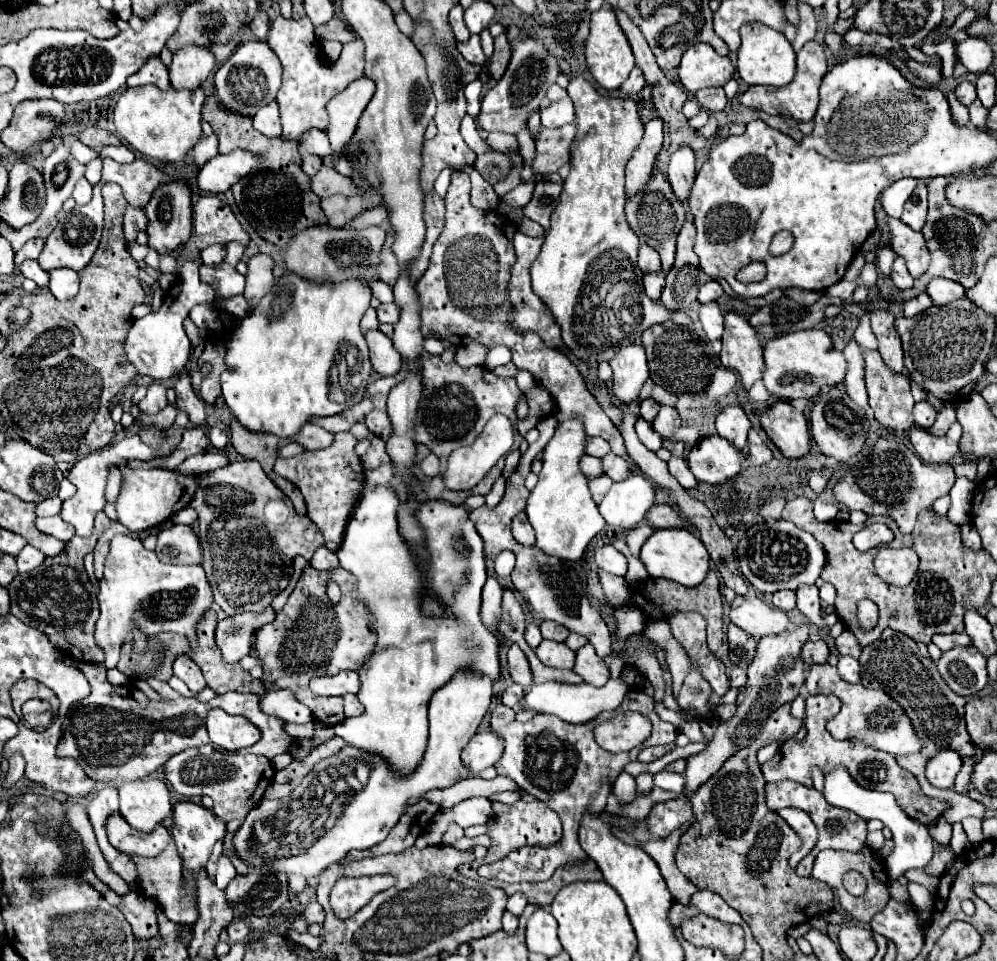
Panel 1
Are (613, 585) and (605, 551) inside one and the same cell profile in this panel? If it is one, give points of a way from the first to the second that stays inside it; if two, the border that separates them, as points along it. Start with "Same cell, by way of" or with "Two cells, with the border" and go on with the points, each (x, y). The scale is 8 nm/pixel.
Two cells, with the border (596, 569), (602, 569), (606, 572), (609, 572), (610, 574), (615, 574), (616, 576), (624, 577)

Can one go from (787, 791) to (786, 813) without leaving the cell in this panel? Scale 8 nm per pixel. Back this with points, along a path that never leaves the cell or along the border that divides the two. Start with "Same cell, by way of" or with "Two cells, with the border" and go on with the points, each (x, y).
Two cells, with the border (777, 812), (782, 808), (789, 807), (804, 810), (804, 812), (810, 815), (812, 822), (816, 825), (819, 836)

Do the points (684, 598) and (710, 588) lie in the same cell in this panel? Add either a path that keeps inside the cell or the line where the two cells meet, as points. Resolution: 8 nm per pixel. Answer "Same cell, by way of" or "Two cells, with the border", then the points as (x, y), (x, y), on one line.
Same cell, by way of (698, 599)

